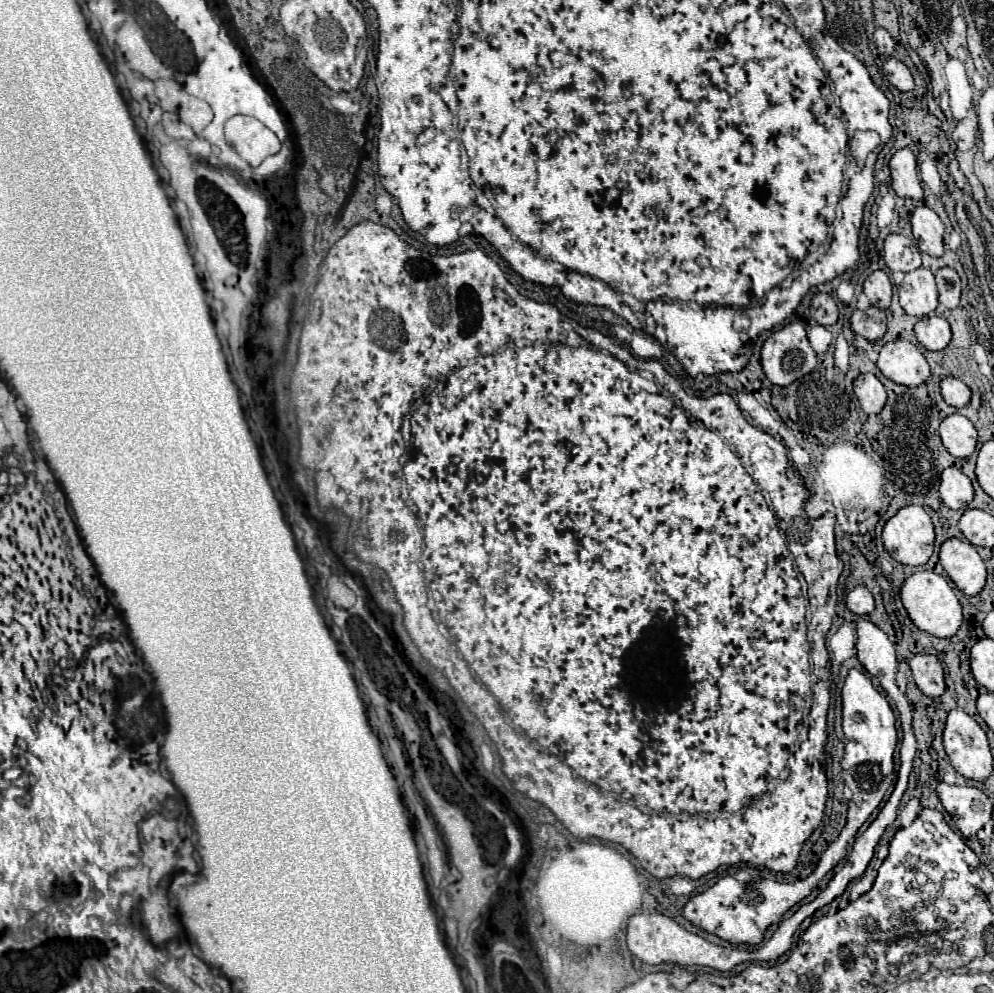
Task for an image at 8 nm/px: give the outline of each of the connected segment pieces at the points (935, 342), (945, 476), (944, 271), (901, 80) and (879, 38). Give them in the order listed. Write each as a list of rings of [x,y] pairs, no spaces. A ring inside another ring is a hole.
[[[936,314],[920,318],[914,326],[914,334],[926,350],[942,350],[948,346],[950,338],[952,338],[950,324]]]
[[[946,468],[940,476],[940,498],[942,502],[952,508],[952,510],[960,510],[966,508],[972,502],[974,490],[972,490],[972,482],[966,474],[962,474],[958,468]]]
[[[940,268],[936,274],[938,302],[946,308],[956,308],[960,304],[960,276],[952,268]]]
[[[886,58],[884,64],[882,64],[882,70],[884,70],[888,82],[892,86],[896,86],[900,92],[908,92],[908,90],[914,88],[912,74],[910,74],[910,70],[906,68],[904,62],[900,62],[896,58]]]
[[[876,28],[874,44],[876,44],[878,52],[884,54],[884,56],[890,56],[894,52],[894,40],[892,40],[892,36],[884,28]]]

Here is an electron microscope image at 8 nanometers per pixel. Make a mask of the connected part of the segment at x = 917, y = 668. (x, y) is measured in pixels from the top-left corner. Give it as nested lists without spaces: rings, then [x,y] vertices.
[[[916,654],[910,660],[910,668],[914,674],[914,682],[922,694],[930,698],[938,698],[944,692],[944,670],[936,656],[932,654]]]

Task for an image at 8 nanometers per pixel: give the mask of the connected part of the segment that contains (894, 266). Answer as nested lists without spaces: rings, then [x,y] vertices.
[[[890,234],[884,240],[884,262],[892,272],[912,272],[920,268],[920,252],[912,238]]]

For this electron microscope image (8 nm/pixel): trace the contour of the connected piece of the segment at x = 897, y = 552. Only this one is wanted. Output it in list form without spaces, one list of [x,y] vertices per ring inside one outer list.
[[[904,506],[884,524],[882,540],[894,560],[922,566],[934,550],[934,526],[922,506]]]

